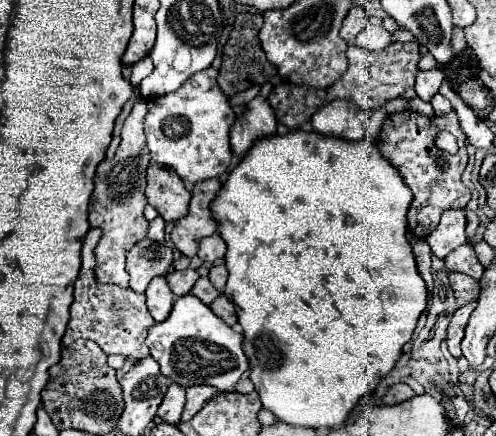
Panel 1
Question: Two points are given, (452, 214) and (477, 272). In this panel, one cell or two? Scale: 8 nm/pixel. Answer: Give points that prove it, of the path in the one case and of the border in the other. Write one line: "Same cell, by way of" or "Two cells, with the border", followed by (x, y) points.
Two cells, with the border (445, 260), (445, 257), (451, 251), (455, 251), (455, 249), (468, 243)

